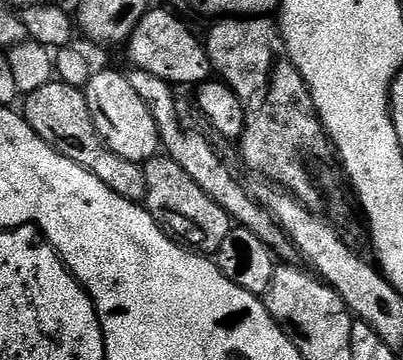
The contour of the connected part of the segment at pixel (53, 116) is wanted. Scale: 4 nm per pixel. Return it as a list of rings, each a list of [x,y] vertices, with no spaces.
[[[50,82],[39,90],[28,93],[29,100],[23,107],[25,121],[63,158],[69,158],[83,170],[95,174],[103,186],[107,186],[115,194],[123,199],[130,200],[132,204],[141,204],[147,194],[147,178],[145,169],[140,164],[132,164],[123,158],[119,158],[101,140],[101,135],[95,130],[95,122],[91,118],[91,110],[87,106],[87,98],[84,91],[70,84]]]

